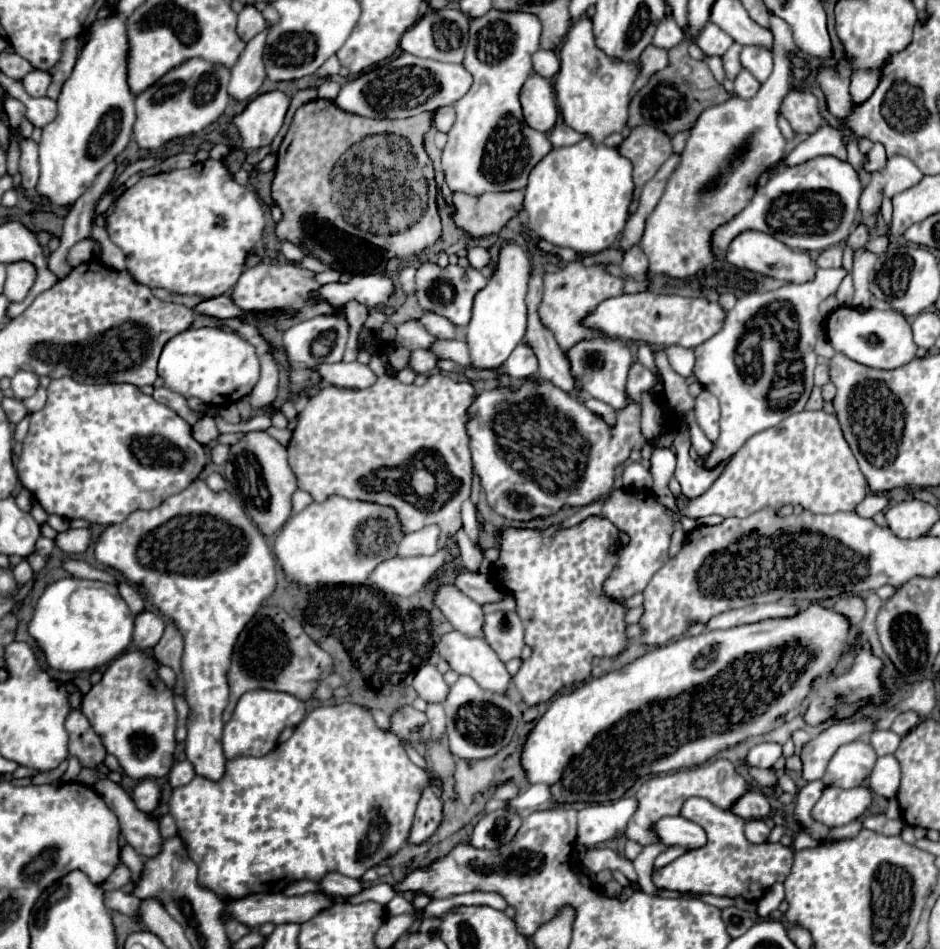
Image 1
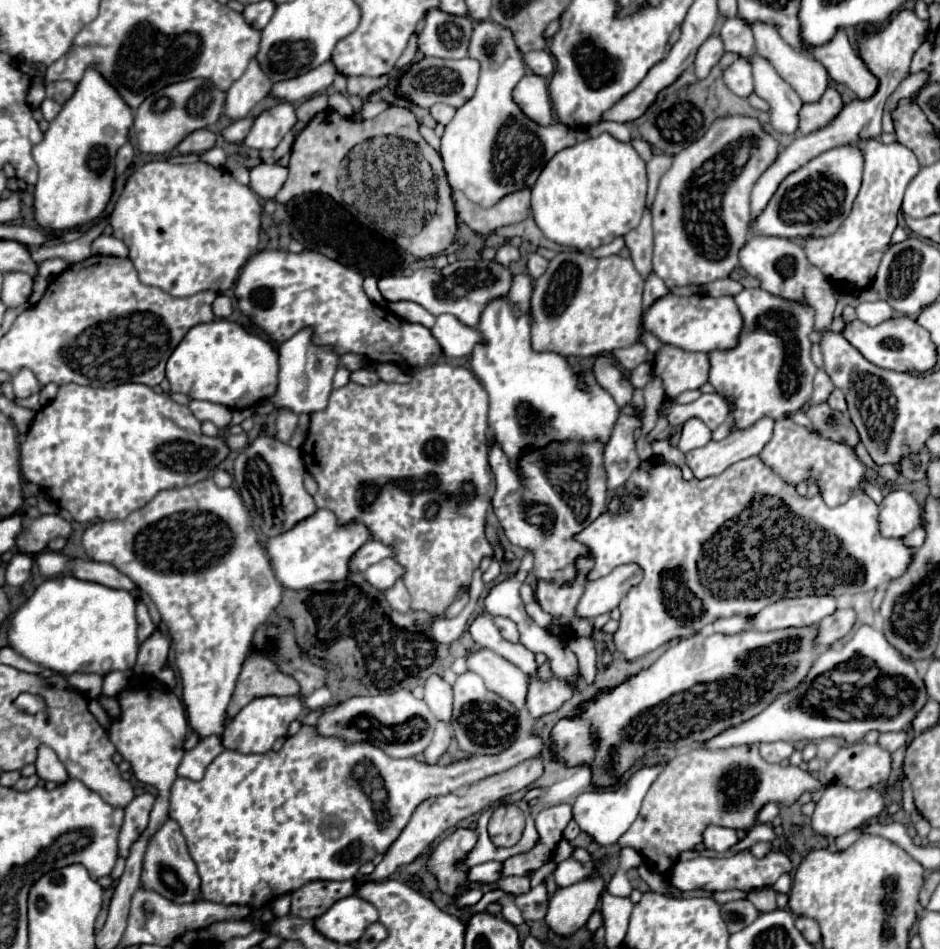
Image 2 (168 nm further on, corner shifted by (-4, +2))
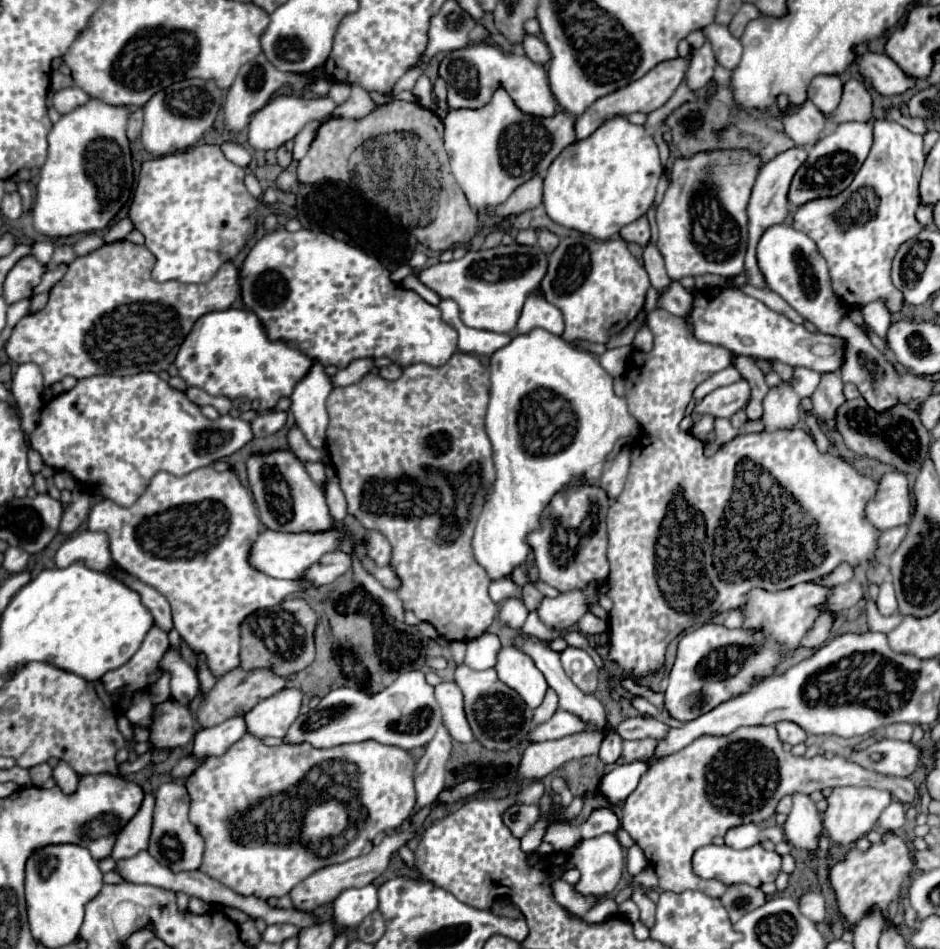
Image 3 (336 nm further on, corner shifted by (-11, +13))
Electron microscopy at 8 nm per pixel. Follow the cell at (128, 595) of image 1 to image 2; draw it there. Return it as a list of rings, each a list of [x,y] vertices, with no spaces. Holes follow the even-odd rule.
[[[136,602],[136,618],[138,618],[138,642],[144,642],[156,628],[144,602]]]

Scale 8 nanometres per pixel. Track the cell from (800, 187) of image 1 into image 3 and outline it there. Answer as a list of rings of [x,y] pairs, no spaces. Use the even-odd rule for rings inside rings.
[[[847,121],[835,125],[825,137],[821,137],[807,155],[807,161],[799,167],[799,171],[793,177],[789,201],[793,205],[803,205],[803,201],[811,201],[815,197],[833,197],[835,193],[841,193],[847,189],[847,185],[853,181],[855,173],[867,159],[867,153],[871,149],[873,141],[873,125],[871,123],[857,123]]]

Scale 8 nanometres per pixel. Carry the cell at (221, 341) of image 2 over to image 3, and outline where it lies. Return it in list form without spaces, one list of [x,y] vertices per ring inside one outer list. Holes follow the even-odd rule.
[[[249,309],[213,311],[197,319],[185,337],[175,365],[179,377],[209,395],[225,395],[229,399],[247,397],[259,401],[259,413],[275,409],[281,397],[289,397],[295,385],[309,373],[313,359],[299,353],[283,341],[271,341],[255,313]]]

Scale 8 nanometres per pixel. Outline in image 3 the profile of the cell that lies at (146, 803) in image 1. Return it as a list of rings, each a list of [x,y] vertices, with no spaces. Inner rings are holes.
[[[145,795],[139,813],[121,829],[117,837],[117,843],[111,853],[115,861],[133,857],[139,851],[147,849],[151,835],[151,819],[153,819],[153,795]]]

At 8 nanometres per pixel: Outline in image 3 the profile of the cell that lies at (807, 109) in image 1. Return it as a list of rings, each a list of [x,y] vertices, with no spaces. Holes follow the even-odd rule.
[[[849,79],[843,87],[843,101],[839,109],[827,117],[831,123],[841,121],[869,121],[873,117],[873,105],[871,105],[871,95],[863,81]]]

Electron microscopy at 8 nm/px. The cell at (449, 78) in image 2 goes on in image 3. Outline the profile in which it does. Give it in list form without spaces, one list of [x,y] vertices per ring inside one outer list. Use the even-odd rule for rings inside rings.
[[[467,45],[453,51],[441,61],[439,75],[447,83],[447,107],[457,109],[481,109],[485,107],[493,93],[503,87],[515,101],[515,105],[535,117],[551,117],[555,113],[555,97],[549,89],[547,71],[543,65],[535,65],[531,59],[515,53],[503,53],[501,47],[493,45]]]

